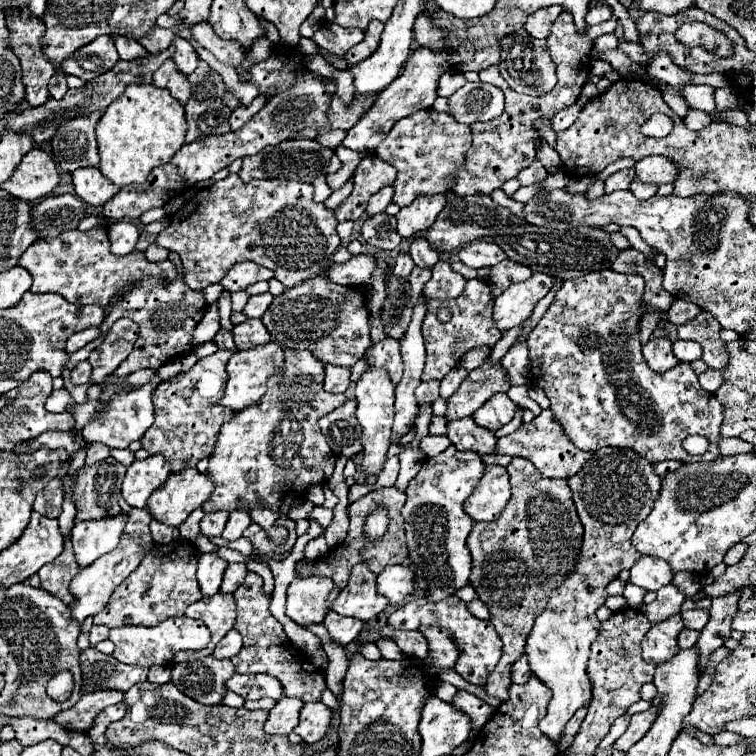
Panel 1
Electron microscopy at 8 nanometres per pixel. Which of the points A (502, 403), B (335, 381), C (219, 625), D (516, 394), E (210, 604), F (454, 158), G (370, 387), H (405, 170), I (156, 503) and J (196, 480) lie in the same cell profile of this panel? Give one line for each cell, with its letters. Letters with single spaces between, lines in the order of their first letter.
A
B
C E
D
F H
G
I J

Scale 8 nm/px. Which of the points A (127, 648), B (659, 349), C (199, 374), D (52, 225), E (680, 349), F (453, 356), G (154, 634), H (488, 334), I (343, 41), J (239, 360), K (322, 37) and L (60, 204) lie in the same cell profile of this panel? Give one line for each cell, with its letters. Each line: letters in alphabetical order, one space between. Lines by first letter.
A G
B
C
D L
E
F H
I K
J

